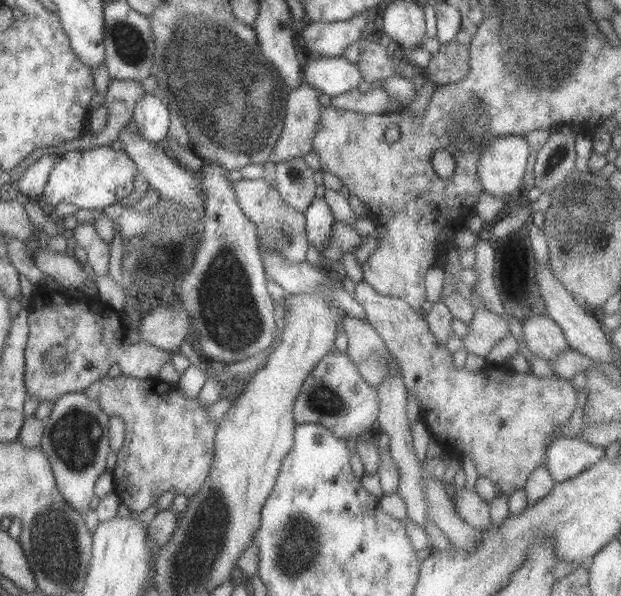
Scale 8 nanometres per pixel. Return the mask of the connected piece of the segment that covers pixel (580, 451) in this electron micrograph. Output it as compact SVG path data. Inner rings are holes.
M562 434L557 436L557 438L554 437L544 452L546 469L550 473L550 477L552 477L554 483L559 483L570 478L574 479L580 475L580 472L585 472L586 468L595 464L603 456L601 448L587 444L580 437L569 438L564 437Z

